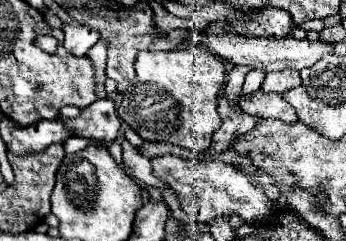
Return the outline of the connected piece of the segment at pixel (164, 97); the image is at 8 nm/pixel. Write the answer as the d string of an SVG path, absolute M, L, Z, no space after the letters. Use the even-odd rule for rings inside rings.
M190 44L186 49L169 50L167 52L151 52L141 50L135 62L135 82L123 94L123 102L117 108L119 118L127 122L143 140L159 140L175 146L185 146L191 152L201 152L209 148L213 132L221 126L221 118L217 114L217 96L225 84L225 64L206 47Z

